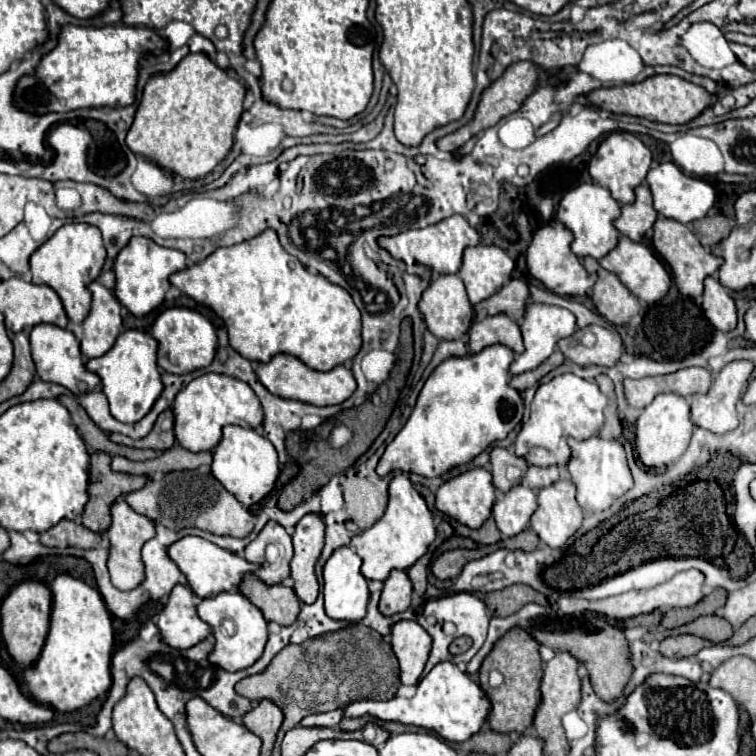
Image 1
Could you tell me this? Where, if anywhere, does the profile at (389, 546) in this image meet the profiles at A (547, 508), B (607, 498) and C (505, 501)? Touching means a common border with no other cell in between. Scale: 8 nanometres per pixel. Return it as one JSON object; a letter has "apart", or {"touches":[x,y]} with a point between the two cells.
{"A":"apart","B":"apart","C":"apart"}

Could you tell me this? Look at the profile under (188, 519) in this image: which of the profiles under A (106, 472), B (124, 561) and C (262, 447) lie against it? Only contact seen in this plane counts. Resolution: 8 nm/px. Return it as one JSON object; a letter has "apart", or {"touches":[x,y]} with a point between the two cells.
{"A":{"touches":[137,490]},"B":{"touches":[138,512]},"C":{"touches":[227,490]}}

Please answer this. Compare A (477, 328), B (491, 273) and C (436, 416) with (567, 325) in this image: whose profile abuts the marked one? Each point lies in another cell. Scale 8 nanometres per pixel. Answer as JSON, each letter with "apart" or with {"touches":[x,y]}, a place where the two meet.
{"A":{"touches":[522,340]},"B":"apart","C":{"touches":[510,364]}}

